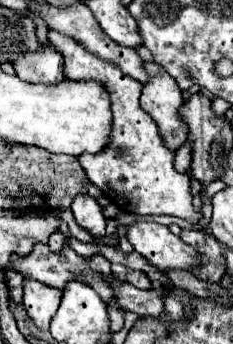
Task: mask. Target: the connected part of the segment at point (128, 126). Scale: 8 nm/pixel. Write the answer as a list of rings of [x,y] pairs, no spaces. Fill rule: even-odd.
[[[50,30],[48,42],[62,54],[64,58],[64,76],[74,82],[94,80],[108,88],[110,102],[112,102],[112,132],[110,142],[102,152],[88,154],[84,152],[78,160],[92,184],[96,184],[102,194],[120,206],[124,212],[132,212],[138,216],[156,216],[168,214],[176,216],[190,224],[202,222],[202,210],[196,210],[192,204],[190,194],[190,176],[182,174],[174,168],[176,150],[166,148],[164,138],[160,136],[158,124],[152,120],[148,112],[140,108],[140,90],[142,84],[118,68],[114,64],[96,58],[88,50],[84,50],[76,40],[70,36],[60,36],[60,32]]]

